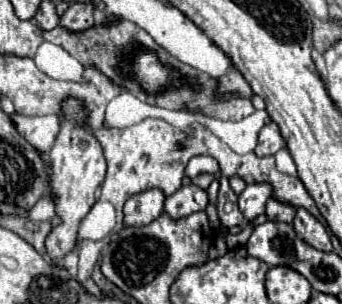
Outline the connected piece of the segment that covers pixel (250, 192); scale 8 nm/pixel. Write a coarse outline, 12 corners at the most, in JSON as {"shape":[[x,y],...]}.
{"shape":[[252,183],[238,195],[246,219],[264,213],[272,195],[268,183]]}

